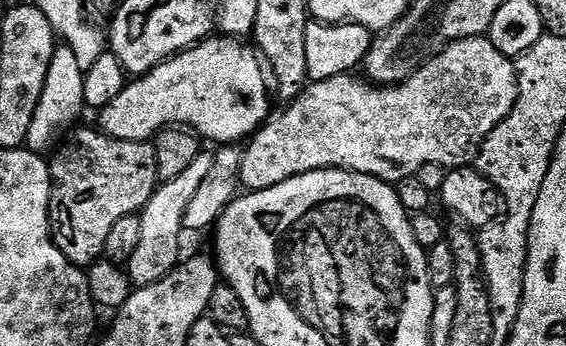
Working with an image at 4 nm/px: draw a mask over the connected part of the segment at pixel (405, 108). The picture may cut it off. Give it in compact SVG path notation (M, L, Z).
M486 36L464 38L448 45L401 84L379 86L356 77L347 74L307 83L301 94L285 105L282 117L271 115L242 148L238 170L241 187L259 192L317 168L346 168L387 182L413 176L426 164L439 164L448 170L464 168L477 157L483 140L508 118L518 101L515 61L500 54Z

